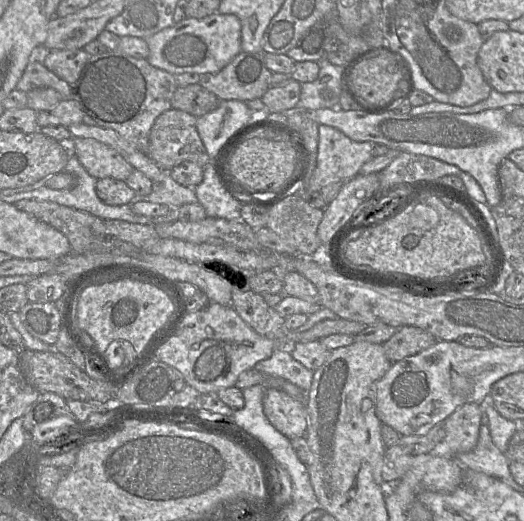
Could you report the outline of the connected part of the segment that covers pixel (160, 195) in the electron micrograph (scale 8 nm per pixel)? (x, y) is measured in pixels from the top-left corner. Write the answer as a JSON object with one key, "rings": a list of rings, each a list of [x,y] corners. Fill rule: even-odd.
{"rings":[[[164,171],[164,179],[161,182],[153,182],[152,191],[148,196],[136,195],[133,202],[138,200],[166,204],[170,207],[198,203],[194,188],[177,183],[168,171]]]}

